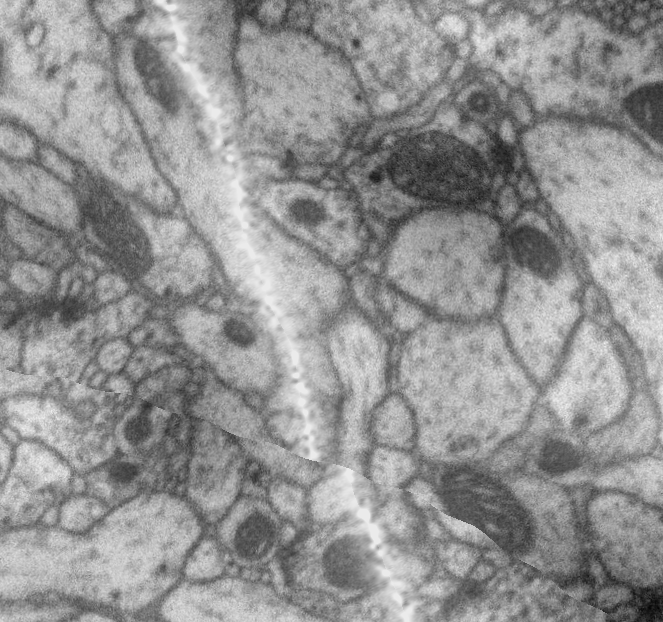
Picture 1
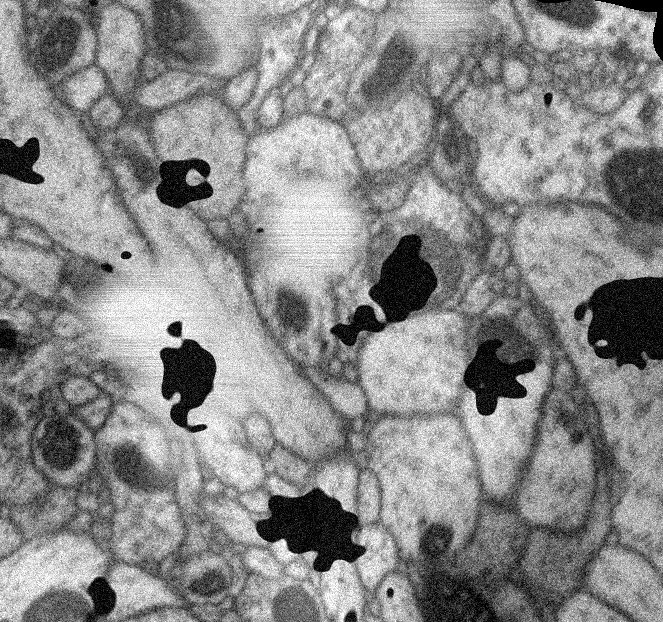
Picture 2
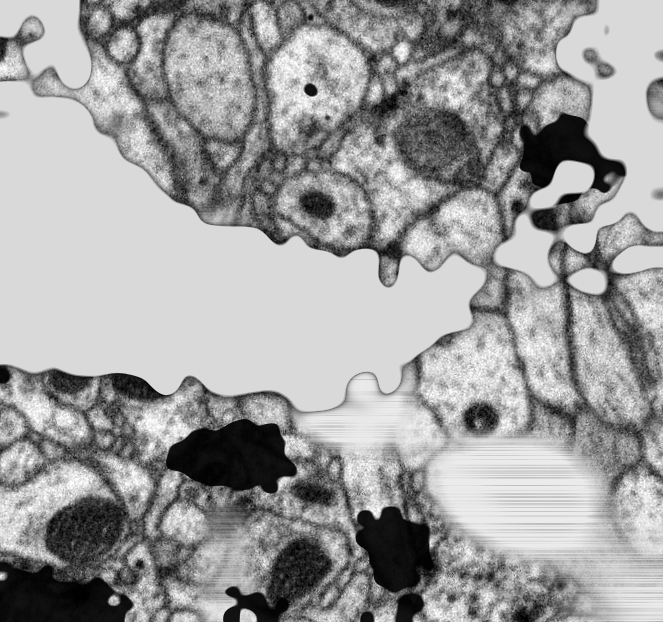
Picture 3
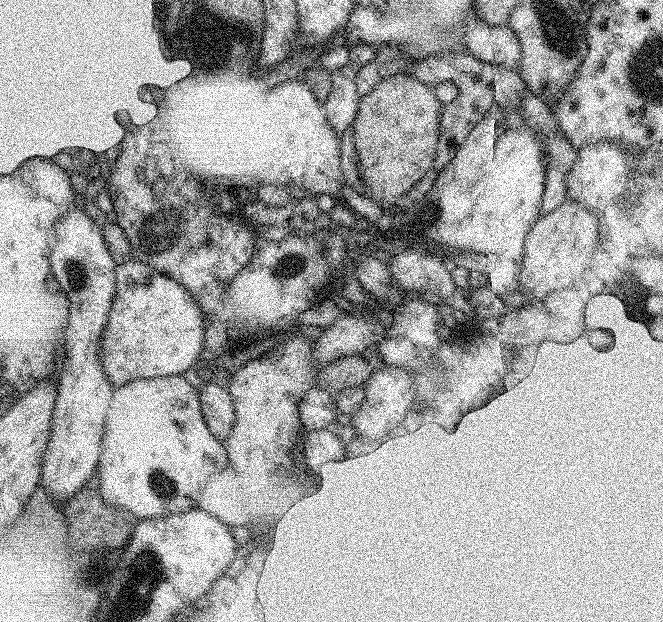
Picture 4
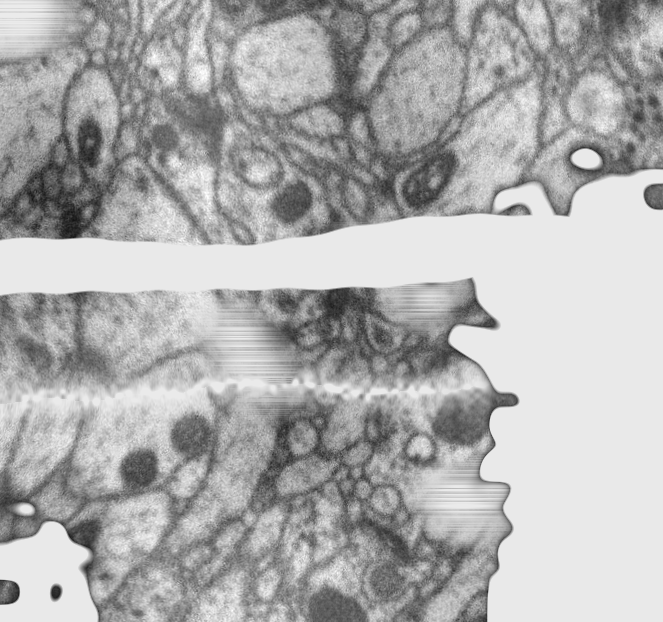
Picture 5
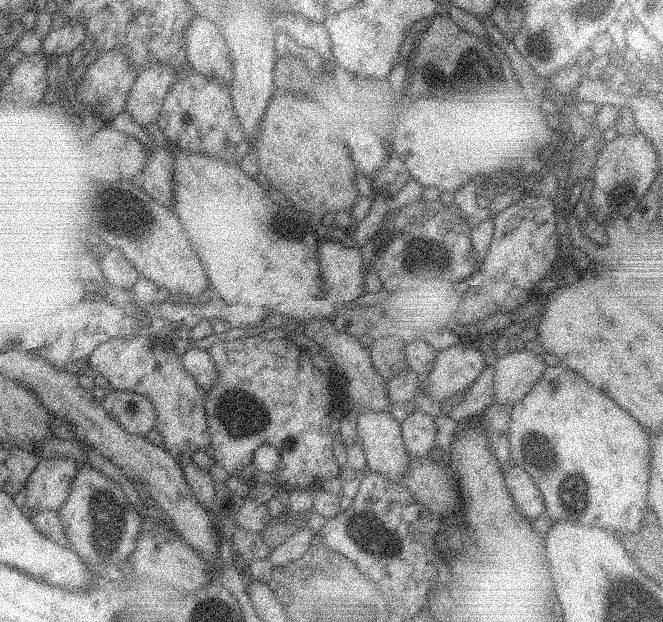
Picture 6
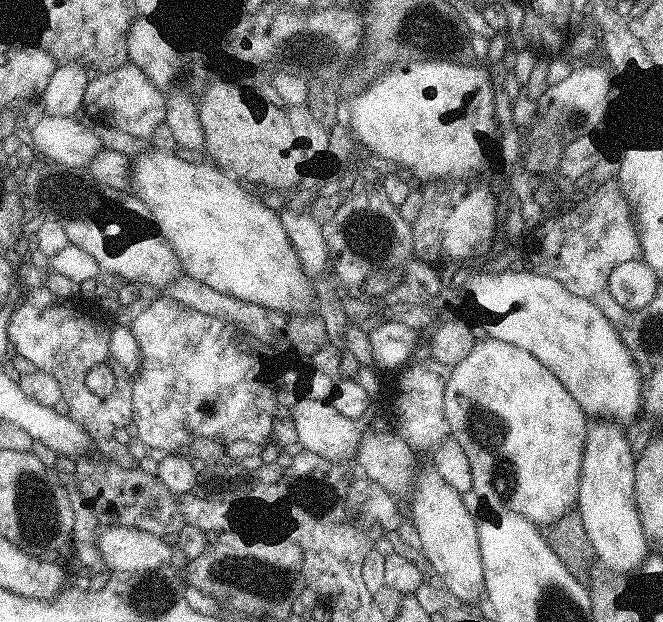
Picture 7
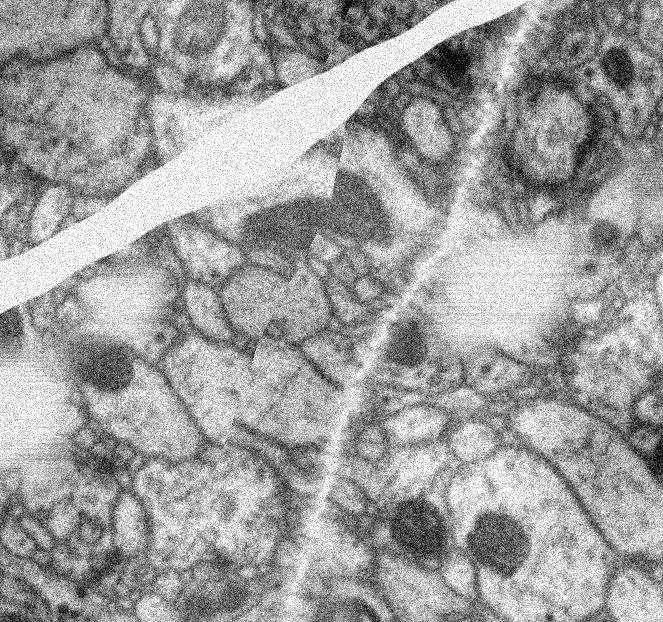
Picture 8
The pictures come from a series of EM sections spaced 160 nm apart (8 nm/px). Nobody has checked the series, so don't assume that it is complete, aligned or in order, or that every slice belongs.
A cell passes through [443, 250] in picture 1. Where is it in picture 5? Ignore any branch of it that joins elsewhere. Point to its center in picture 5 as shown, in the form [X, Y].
[158, 295]

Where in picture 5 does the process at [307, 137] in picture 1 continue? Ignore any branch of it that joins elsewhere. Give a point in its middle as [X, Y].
[278, 65]

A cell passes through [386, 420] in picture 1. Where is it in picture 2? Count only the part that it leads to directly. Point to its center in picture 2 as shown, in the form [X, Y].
[368, 500]

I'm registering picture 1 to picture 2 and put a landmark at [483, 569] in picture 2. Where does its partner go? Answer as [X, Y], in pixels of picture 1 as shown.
[540, 481]

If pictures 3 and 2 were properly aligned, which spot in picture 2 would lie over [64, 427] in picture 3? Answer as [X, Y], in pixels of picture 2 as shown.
[45, 509]

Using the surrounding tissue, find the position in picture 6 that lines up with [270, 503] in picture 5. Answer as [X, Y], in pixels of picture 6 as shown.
[434, 506]

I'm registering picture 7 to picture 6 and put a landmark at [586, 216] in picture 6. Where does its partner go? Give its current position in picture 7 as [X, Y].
[518, 172]

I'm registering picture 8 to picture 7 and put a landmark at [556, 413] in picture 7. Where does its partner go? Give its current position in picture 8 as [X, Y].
[559, 521]

